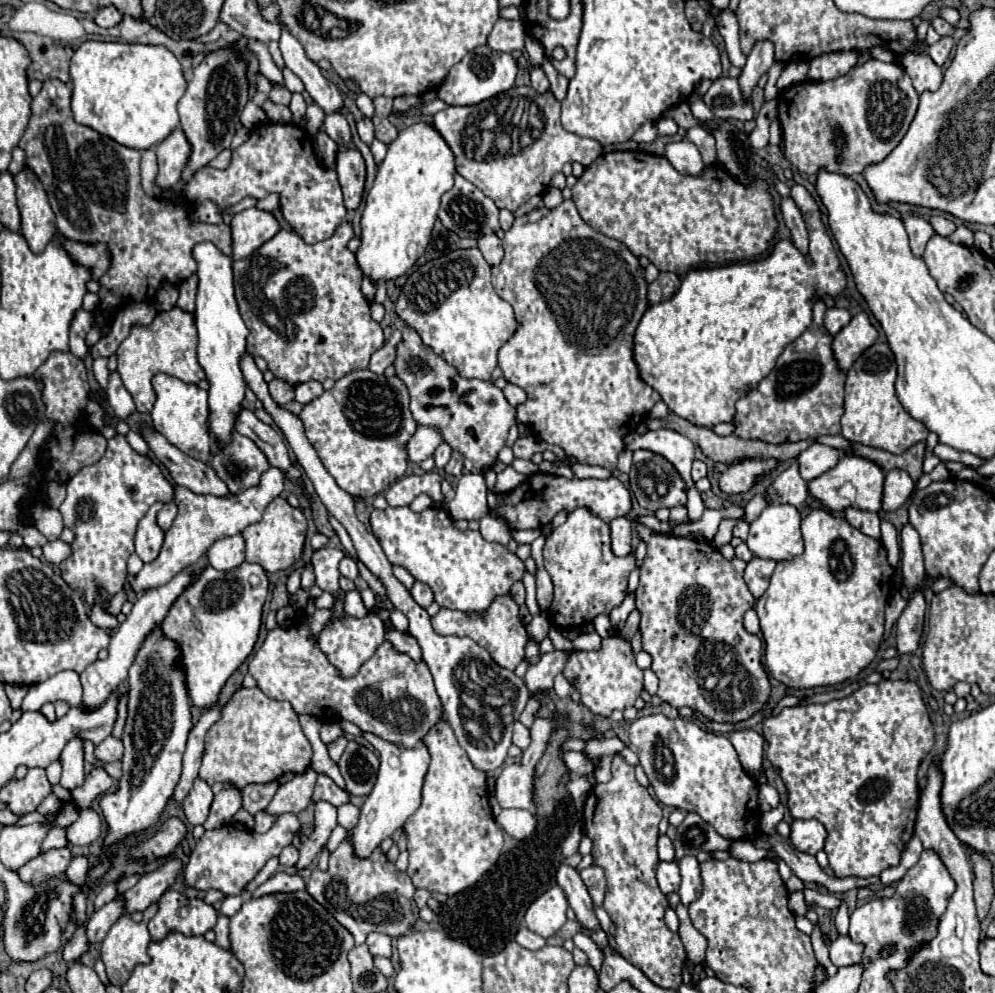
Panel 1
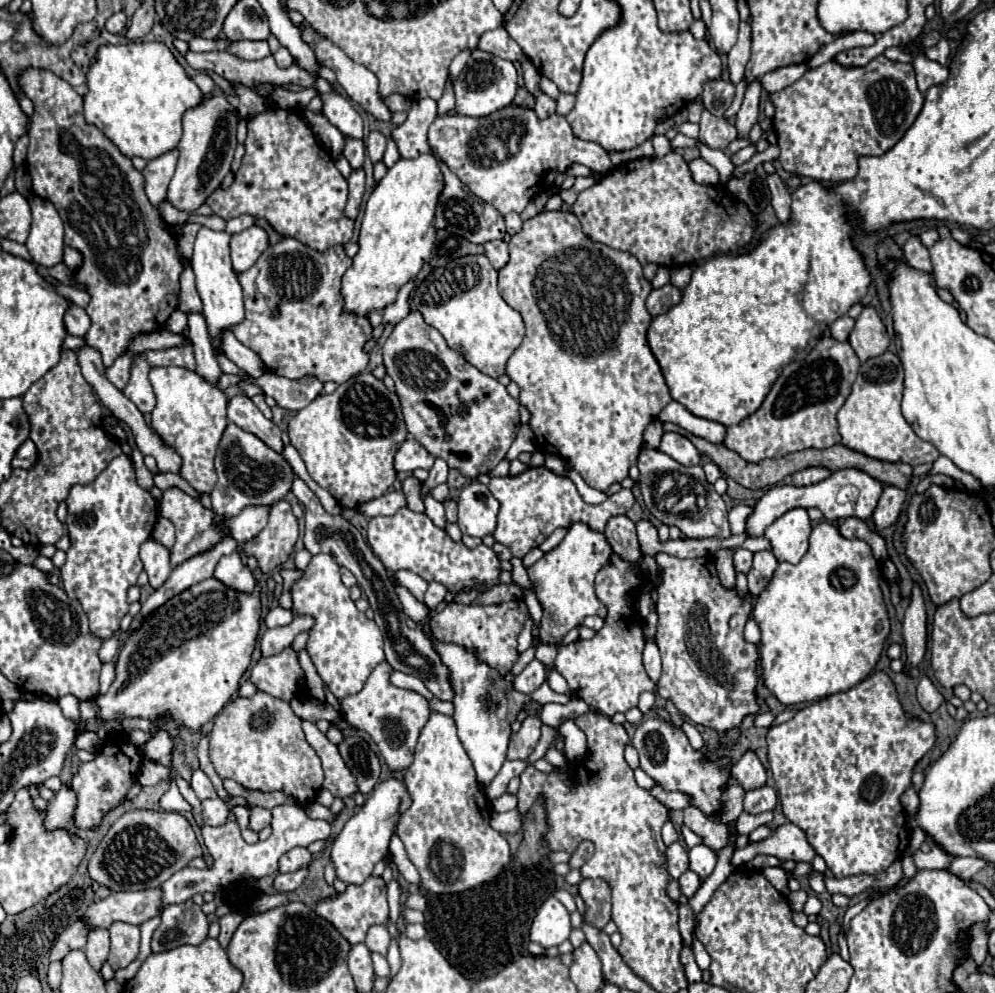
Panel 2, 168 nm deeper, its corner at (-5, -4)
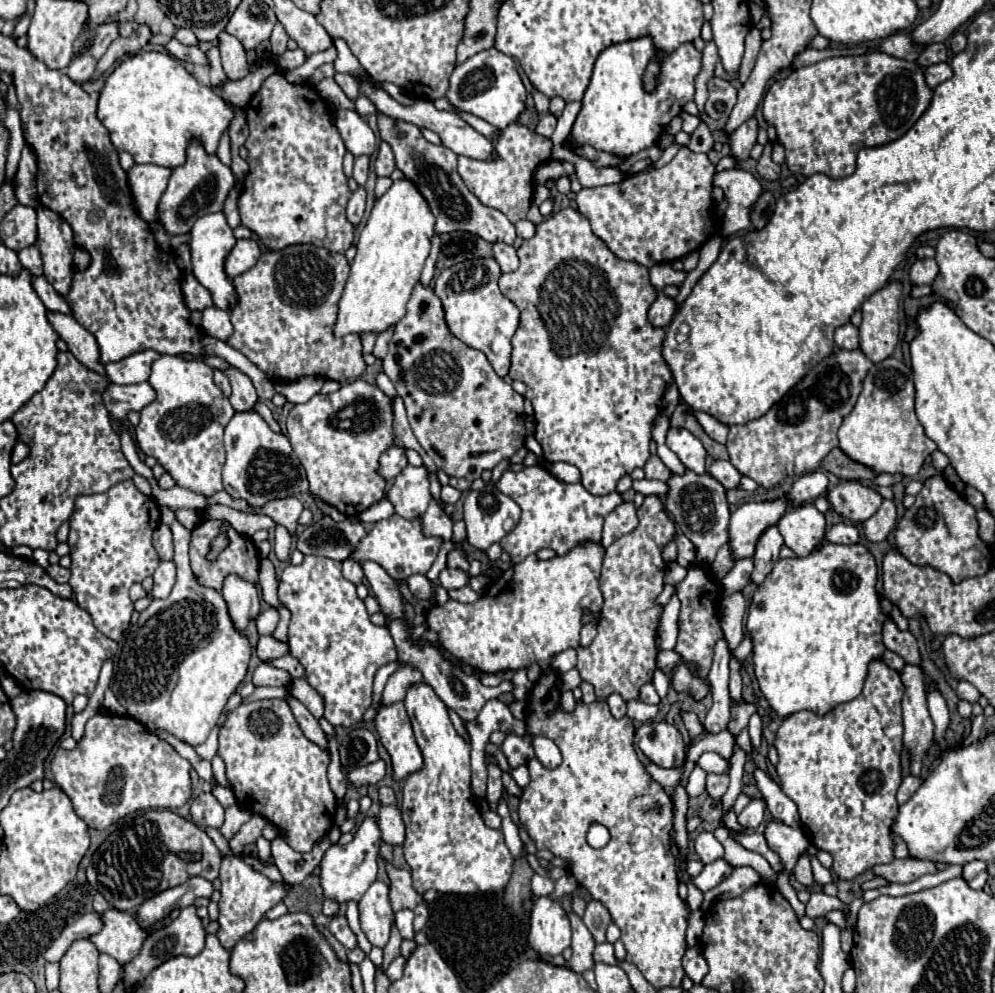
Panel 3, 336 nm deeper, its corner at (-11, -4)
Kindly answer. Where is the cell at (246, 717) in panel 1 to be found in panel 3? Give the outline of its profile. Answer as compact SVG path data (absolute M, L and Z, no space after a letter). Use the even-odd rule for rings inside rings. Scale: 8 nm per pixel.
M269 699L269 701L253 701L241 703L227 719L223 729L219 731L219 751L217 755L225 761L227 777L231 781L231 789L235 791L237 805L251 813L263 815L279 829L285 829L285 841L295 851L309 851L317 839L321 839L329 827L333 825L335 817L335 795L329 789L327 781L327 767L329 767L329 753L323 753L315 743L303 737L295 715L287 701L283 699Z

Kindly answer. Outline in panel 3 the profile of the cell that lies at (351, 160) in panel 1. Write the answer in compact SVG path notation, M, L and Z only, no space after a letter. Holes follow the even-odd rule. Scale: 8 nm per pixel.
M359 187L359 189L353 193L353 197L349 199L349 203L347 203L347 219L349 219L353 225L359 225L359 221L361 221L361 217L363 217L365 197L367 197L365 189Z

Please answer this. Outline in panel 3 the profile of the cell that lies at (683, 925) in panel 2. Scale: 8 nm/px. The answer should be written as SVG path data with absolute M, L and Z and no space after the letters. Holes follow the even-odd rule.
M691 881L687 883L687 887L689 887L689 897L687 897L687 907L689 907L691 911L697 911L697 909L701 907L701 903L703 903L703 893L701 893L699 889L695 889L695 885L691 885Z

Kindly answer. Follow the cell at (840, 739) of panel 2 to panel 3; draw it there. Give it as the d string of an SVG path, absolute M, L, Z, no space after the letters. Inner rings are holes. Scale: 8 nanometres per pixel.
M875 659L857 699L839 703L825 715L797 711L783 721L775 737L781 789L797 805L809 841L831 853L833 873L845 881L895 859L891 825L899 813L895 793L903 781L901 697L899 673Z

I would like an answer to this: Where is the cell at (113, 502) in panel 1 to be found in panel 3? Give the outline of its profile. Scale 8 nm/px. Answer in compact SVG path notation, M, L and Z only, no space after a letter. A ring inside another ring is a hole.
M127 479L105 493L79 495L69 523L71 531L67 543L73 561L69 567L69 585L75 591L75 601L93 617L95 627L105 637L119 641L135 611L129 599L131 585L153 575L159 565L159 557L151 543L151 535L161 523L159 503L143 495L135 483Z

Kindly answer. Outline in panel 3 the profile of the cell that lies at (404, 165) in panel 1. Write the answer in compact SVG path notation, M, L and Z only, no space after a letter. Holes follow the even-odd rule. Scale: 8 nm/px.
M397 179L391 189L375 201L369 221L359 235L357 255L351 261L351 273L339 301L339 317L335 323L337 337L347 333L363 335L367 331L381 333L403 317L405 305L429 255L433 235L435 217L425 197L411 179Z

